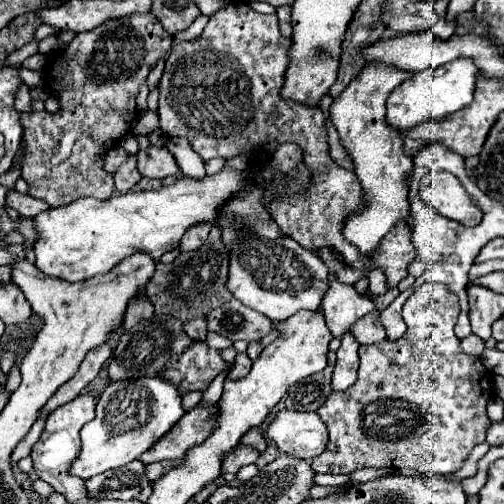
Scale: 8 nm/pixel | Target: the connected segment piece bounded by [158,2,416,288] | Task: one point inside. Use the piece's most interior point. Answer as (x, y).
(221, 91)

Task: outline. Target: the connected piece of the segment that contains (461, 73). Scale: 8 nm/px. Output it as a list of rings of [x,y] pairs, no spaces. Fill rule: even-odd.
[[[454,60],[440,68],[428,68],[402,82],[386,102],[386,124],[400,132],[408,132],[426,120],[442,122],[448,114],[466,108],[472,102],[476,84],[476,66],[472,60]]]

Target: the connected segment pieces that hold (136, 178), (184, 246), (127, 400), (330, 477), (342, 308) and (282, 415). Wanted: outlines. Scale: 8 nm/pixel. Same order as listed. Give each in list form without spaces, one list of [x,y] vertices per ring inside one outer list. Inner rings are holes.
[[[130,156],[116,172],[114,172],[114,182],[116,182],[116,190],[118,192],[122,192],[122,194],[126,194],[126,192],[130,192],[138,182],[140,182],[140,174],[138,174],[138,170],[136,170],[136,156]]]
[[[200,222],[200,224],[190,226],[184,232],[182,240],[180,240],[180,250],[196,250],[196,248],[200,248],[200,244],[204,244],[204,240],[208,238],[210,228],[212,228],[212,222],[210,224],[208,222]]]
[[[162,376],[140,378],[128,384],[124,384],[124,380],[108,384],[96,404],[96,418],[80,430],[82,450],[72,466],[72,474],[88,480],[100,472],[120,468],[140,458],[140,454],[148,452],[156,440],[168,434],[182,416],[182,396],[176,384]]]
[[[314,474],[314,482],[322,486],[340,486],[348,484],[348,476],[338,476],[338,474]]]
[[[330,278],[328,292],[322,298],[322,310],[332,334],[344,336],[358,318],[374,312],[376,306],[372,300],[362,298],[354,286]]]
[[[284,408],[268,424],[266,438],[284,454],[310,462],[324,452],[328,430],[316,412],[294,412]]]

